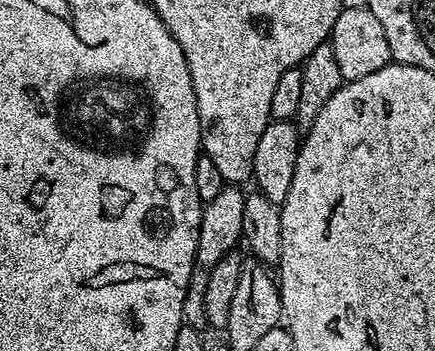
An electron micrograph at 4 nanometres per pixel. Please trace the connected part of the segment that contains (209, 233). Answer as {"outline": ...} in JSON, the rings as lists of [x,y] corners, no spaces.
{"outline":[[[224,184],[223,190],[213,199],[209,199],[203,207],[201,227],[197,235],[197,251],[195,266],[189,279],[189,287],[185,291],[185,307],[183,308],[183,323],[194,329],[202,330],[207,321],[207,280],[210,279],[210,269],[230,251],[240,244],[243,232],[241,218],[245,212],[245,193],[238,184]]]}

